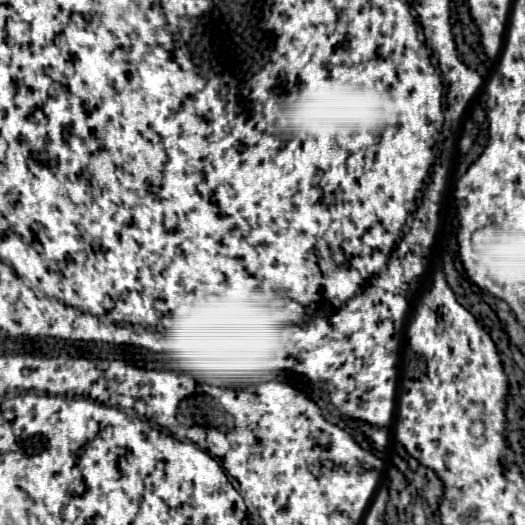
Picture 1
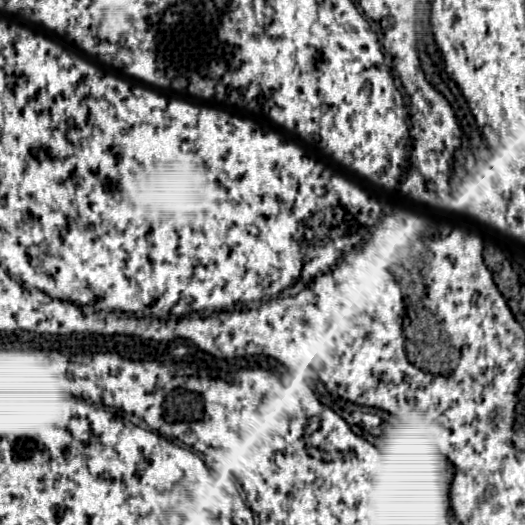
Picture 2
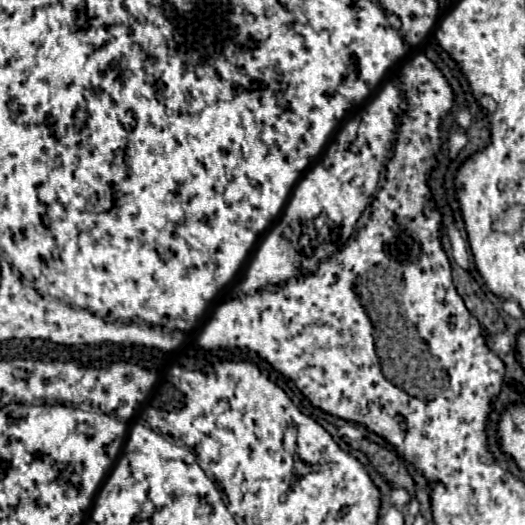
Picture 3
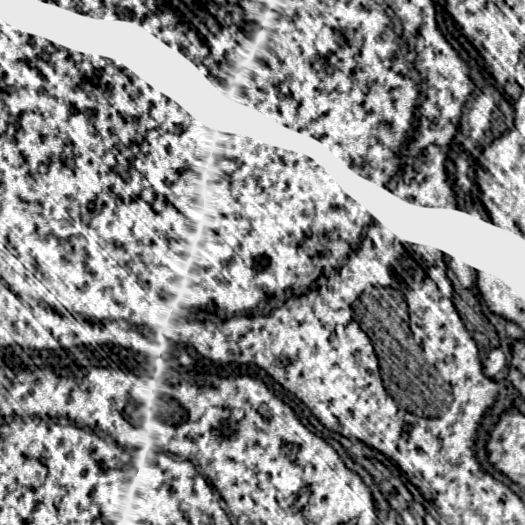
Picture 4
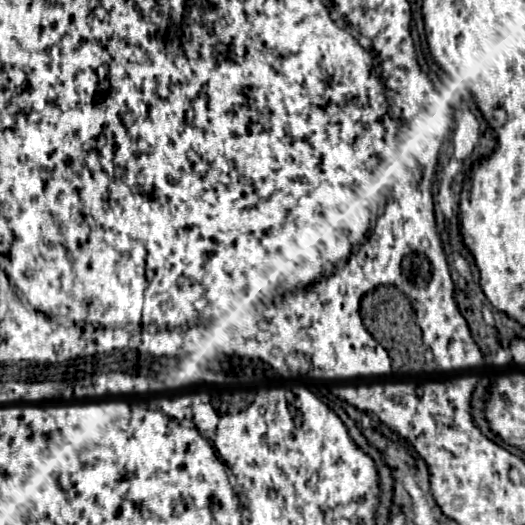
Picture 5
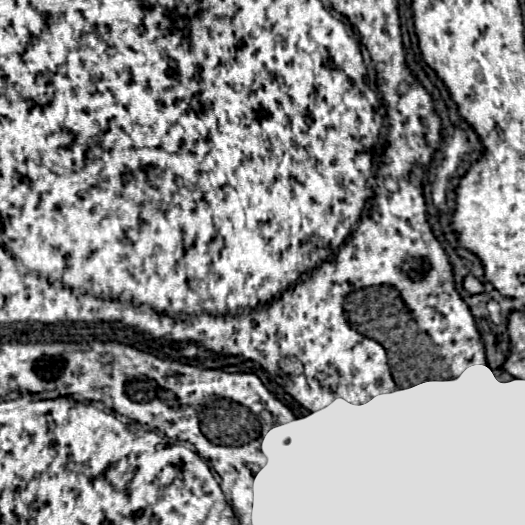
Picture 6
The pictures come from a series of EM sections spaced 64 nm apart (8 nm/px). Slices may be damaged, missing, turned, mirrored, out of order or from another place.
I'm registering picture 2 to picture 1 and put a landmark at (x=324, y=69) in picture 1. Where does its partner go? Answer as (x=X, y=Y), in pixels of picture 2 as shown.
(x=291, y=87)

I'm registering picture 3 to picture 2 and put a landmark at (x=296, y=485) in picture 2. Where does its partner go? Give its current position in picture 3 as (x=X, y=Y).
(x=282, y=490)

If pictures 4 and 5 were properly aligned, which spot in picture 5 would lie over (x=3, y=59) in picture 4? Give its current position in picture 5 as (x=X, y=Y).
(x=18, y=51)

